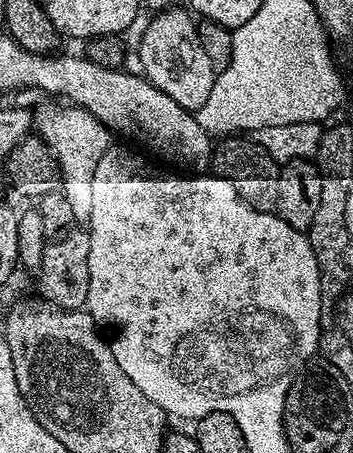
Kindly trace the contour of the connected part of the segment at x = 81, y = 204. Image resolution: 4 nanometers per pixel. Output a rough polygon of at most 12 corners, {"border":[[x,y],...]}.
{"border":[[74,105],[55,108],[54,152],[76,222],[90,222],[94,170],[110,128]]}

